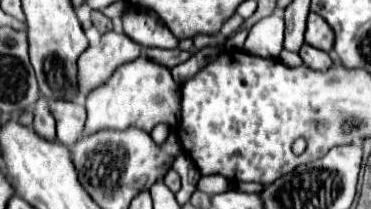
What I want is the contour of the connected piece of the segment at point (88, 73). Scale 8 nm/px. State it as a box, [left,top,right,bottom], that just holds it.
[79,32,141,94]

